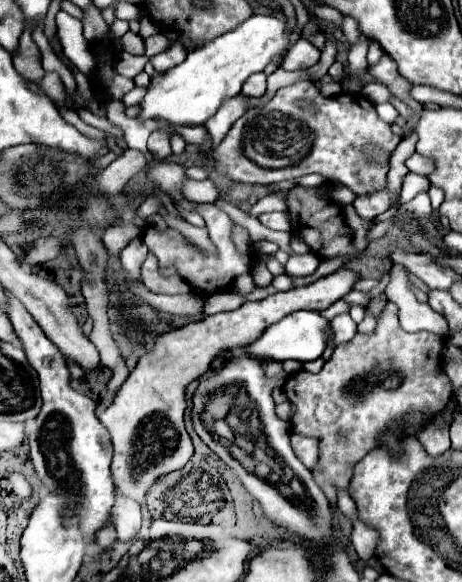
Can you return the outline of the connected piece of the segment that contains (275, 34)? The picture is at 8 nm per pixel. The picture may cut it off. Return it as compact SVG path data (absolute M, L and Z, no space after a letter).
M250 16L238 28L206 42L200 50L188 52L186 60L164 74L158 74L150 80L146 96L140 100L140 112L136 120L146 122L150 118L160 118L176 126L186 124L204 124L212 118L218 108L232 96L240 94L242 82L254 74L262 72L274 56L280 56L288 44L284 34L286 22L276 16Z

